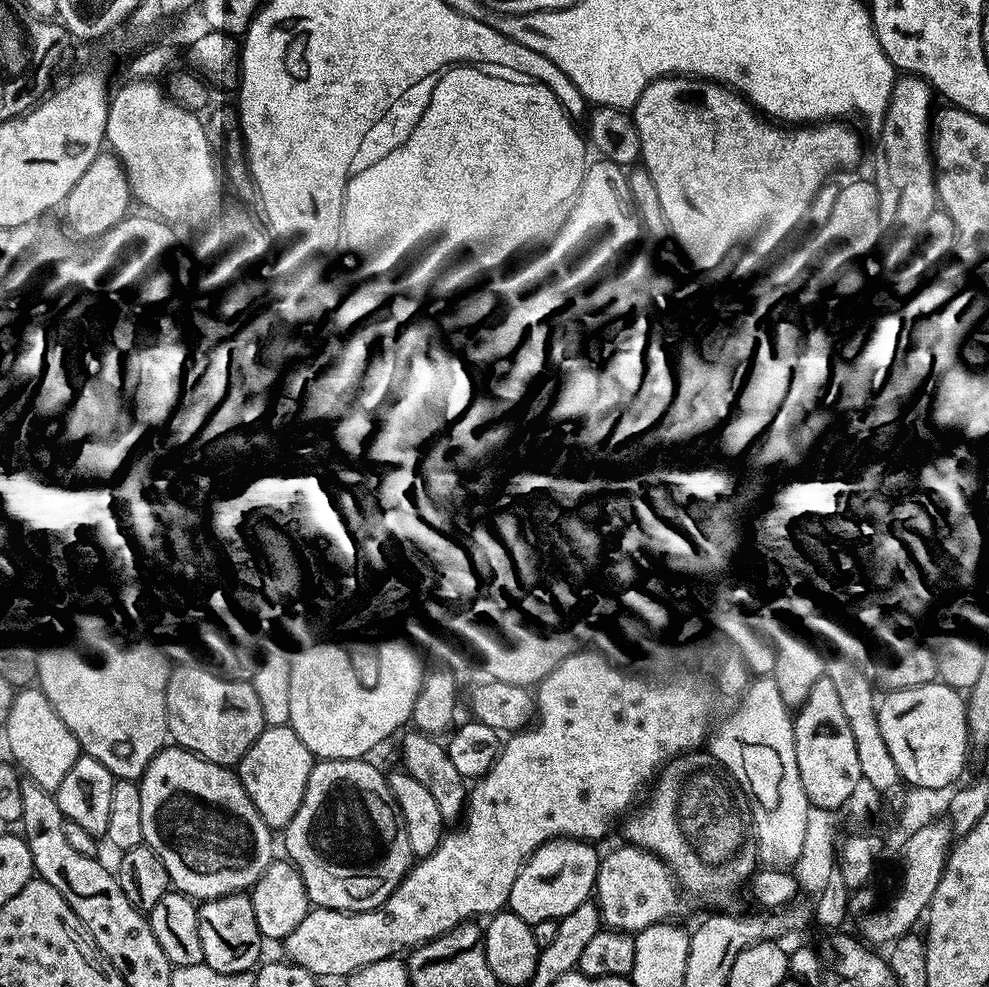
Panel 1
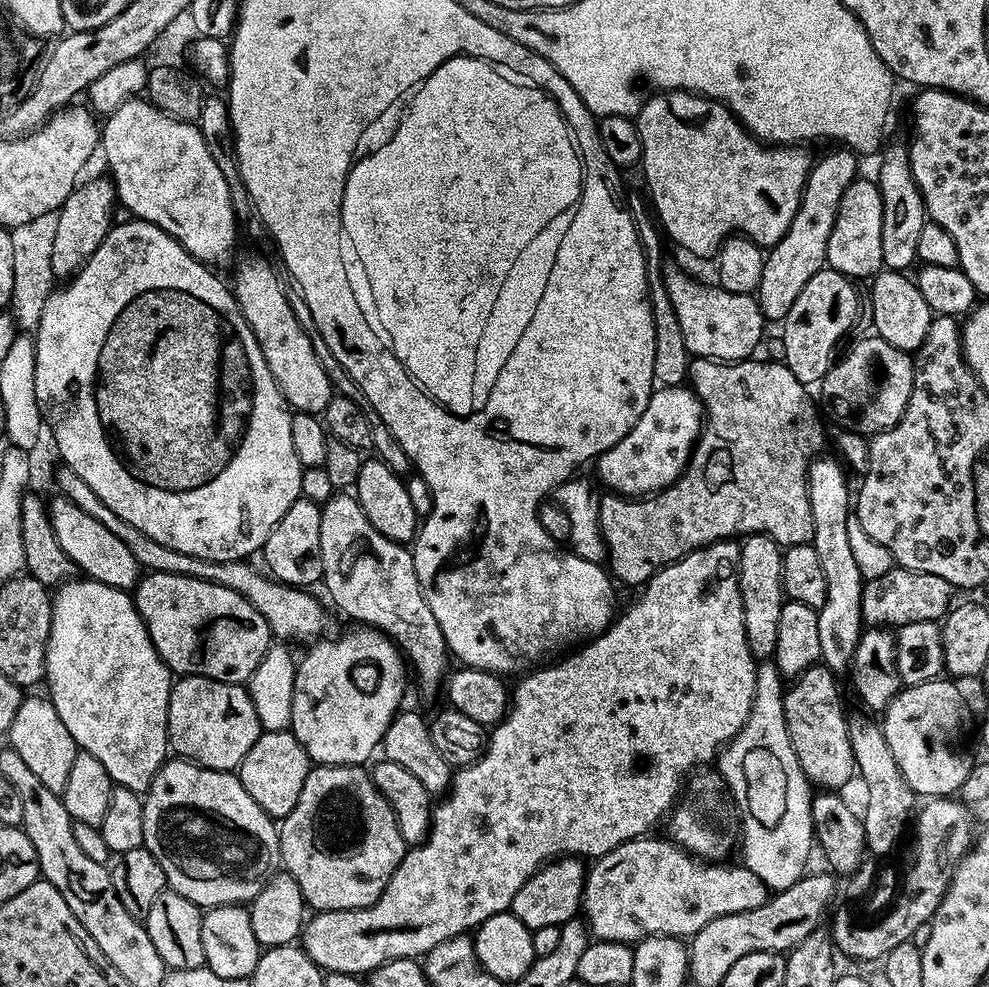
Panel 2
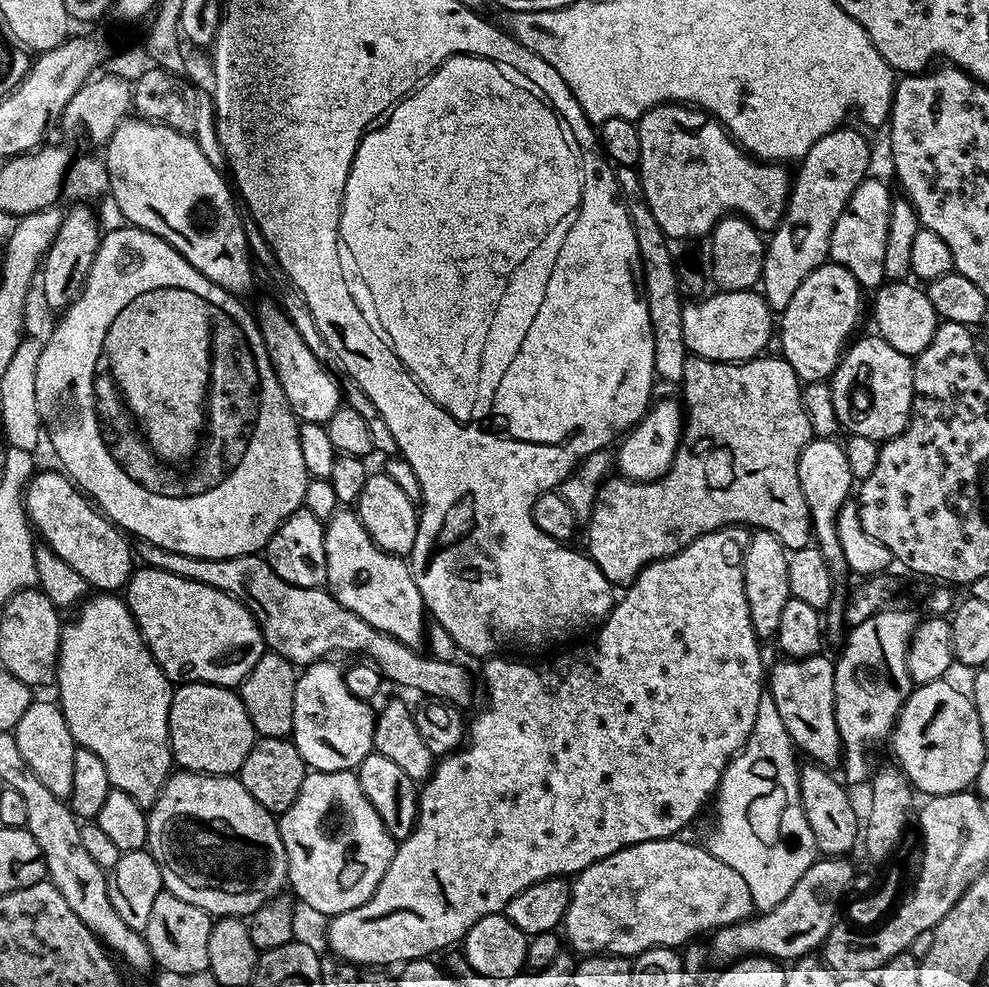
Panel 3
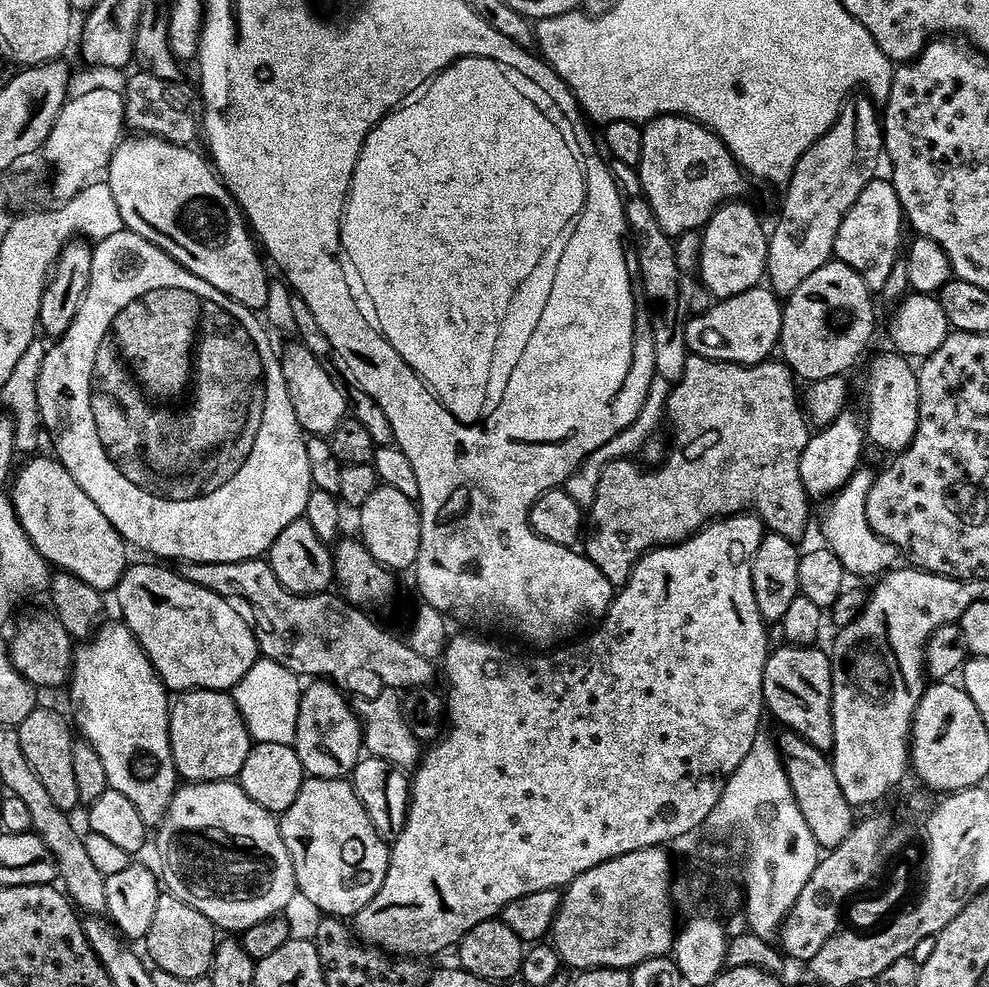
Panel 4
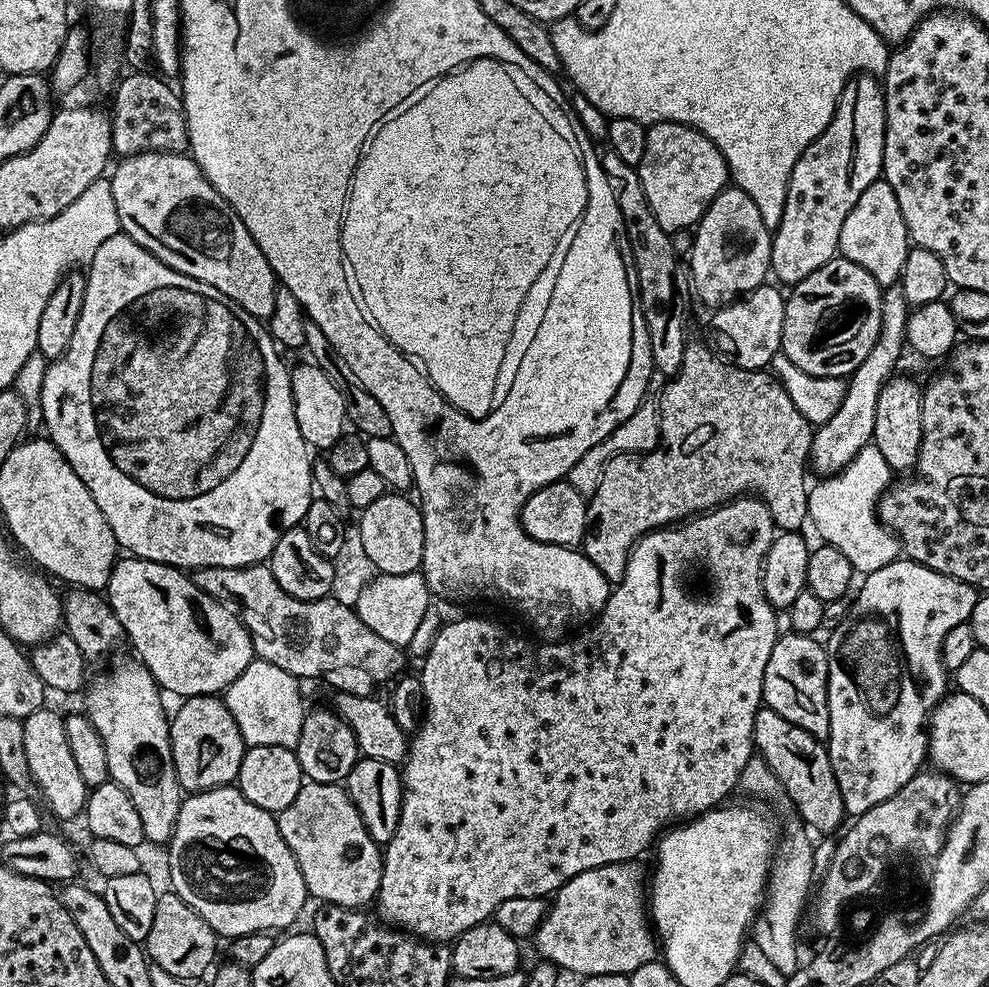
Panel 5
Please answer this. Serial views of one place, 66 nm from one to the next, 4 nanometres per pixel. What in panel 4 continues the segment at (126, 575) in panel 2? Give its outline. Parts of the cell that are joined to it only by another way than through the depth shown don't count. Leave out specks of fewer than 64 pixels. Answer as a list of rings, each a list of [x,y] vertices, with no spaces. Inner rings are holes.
[[[40,455],[25,459],[28,461],[21,468],[19,465],[15,469],[14,479],[10,484],[12,506],[18,516],[18,522],[22,524],[22,530],[26,530],[26,538],[30,538],[38,554],[42,554],[42,558],[47,560],[53,569],[82,578],[82,582],[94,586],[101,594],[107,593],[107,588],[108,591],[115,589],[130,563],[129,545],[118,534],[118,530],[110,526],[110,518],[106,518],[106,514],[102,514],[102,510],[98,510],[98,506],[90,502],[90,494],[86,494],[86,490],[82,490],[82,486],[78,486],[78,482],[70,478],[66,466],[62,466],[59,460],[51,455]]]

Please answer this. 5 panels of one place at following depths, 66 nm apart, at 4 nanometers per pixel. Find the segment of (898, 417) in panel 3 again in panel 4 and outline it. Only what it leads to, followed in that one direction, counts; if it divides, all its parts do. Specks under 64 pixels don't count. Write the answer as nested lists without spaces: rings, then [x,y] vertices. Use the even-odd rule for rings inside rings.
[[[887,350],[868,364],[868,377],[864,380],[864,392],[868,395],[868,416],[866,414],[866,436],[888,454],[895,454],[914,438],[918,426],[918,378],[917,369],[912,368],[905,357]]]

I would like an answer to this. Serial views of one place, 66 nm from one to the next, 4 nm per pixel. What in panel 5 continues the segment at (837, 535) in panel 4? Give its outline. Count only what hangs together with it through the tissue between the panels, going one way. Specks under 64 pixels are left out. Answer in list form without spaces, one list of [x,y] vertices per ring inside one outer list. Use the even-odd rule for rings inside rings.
[[[871,444],[837,474],[821,479],[809,489],[809,523],[825,543],[834,545],[849,558],[853,571],[864,576],[888,566],[902,554],[899,537],[880,520],[878,513],[880,498],[891,480],[891,468],[882,452]]]

